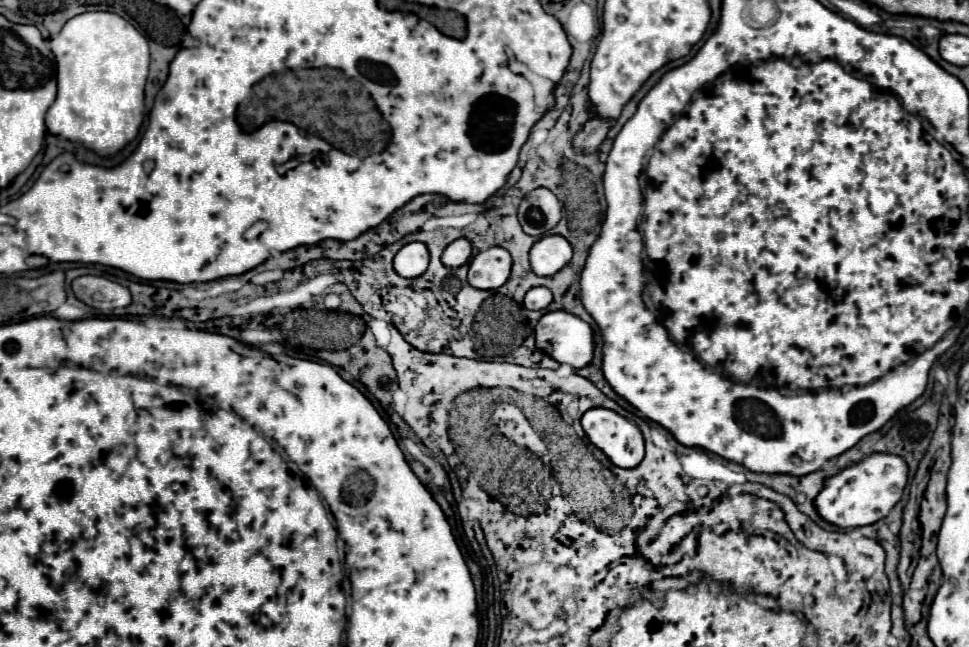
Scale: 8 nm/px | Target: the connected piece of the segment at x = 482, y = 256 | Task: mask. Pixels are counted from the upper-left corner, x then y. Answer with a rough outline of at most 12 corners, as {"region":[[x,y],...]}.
{"region":[[500,246],[482,250],[470,262],[468,284],[500,288],[512,258]]}

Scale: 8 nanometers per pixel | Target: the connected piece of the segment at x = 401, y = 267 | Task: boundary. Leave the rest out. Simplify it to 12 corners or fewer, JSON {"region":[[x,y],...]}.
{"region":[[410,242],[394,256],[394,270],[402,278],[426,272],[428,248]]}

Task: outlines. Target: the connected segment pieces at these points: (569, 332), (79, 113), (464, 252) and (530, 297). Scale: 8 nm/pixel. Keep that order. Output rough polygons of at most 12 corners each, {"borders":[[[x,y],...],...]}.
{"borders":[[[546,312],[536,346],[560,364],[584,368],[594,332],[574,314]],[[84,12],[50,40],[54,136],[100,156],[144,120],[146,38]],[[458,238],[444,250],[442,264],[460,268],[472,258],[472,244]],[[530,288],[526,310],[544,310],[552,302],[548,288]]]}

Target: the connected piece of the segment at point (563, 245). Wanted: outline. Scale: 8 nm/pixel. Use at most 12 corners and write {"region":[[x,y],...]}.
{"region":[[558,234],[540,238],[530,250],[536,276],[552,276],[572,258]]}

